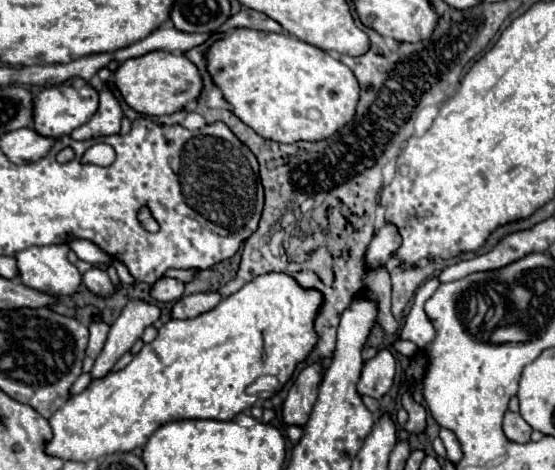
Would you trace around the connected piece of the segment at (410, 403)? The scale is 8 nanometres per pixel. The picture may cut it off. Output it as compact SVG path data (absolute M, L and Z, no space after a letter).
M409 394L403 396L403 408L407 410L408 420L405 430L409 434L421 434L426 427L427 412L424 406L414 401Z

